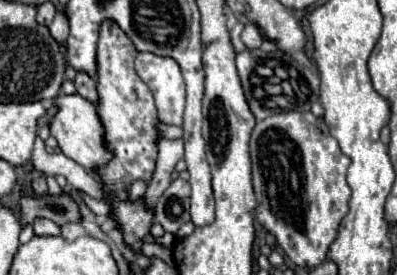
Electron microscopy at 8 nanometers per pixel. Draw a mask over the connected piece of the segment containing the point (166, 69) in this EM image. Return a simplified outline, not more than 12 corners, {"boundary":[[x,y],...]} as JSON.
{"boundary":[[137,54],[159,120],[183,126],[185,80],[173,58]]}

